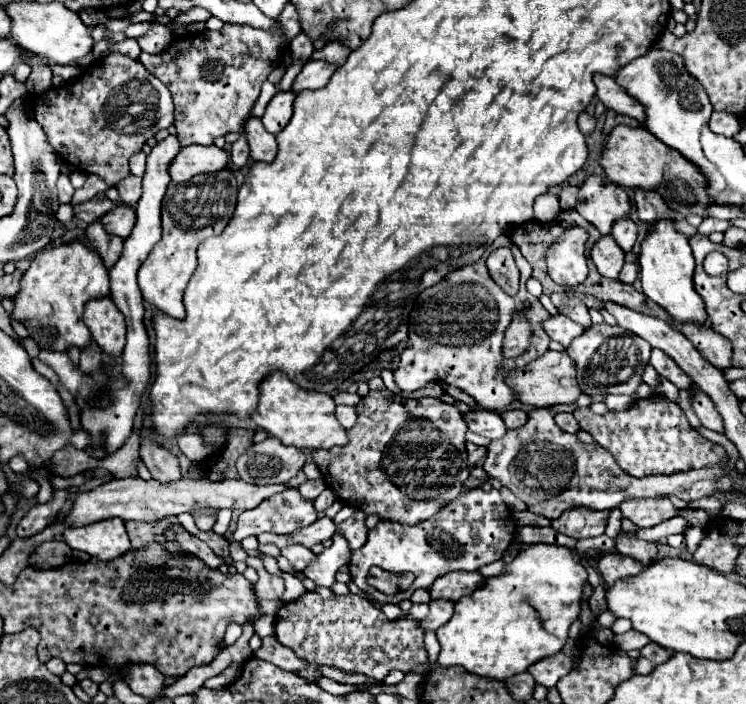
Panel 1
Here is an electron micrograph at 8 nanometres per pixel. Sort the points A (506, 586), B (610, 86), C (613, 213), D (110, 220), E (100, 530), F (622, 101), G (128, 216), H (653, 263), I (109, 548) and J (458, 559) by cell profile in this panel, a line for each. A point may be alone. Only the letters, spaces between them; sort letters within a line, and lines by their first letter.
A
B F
C
D G
E I
H
J

